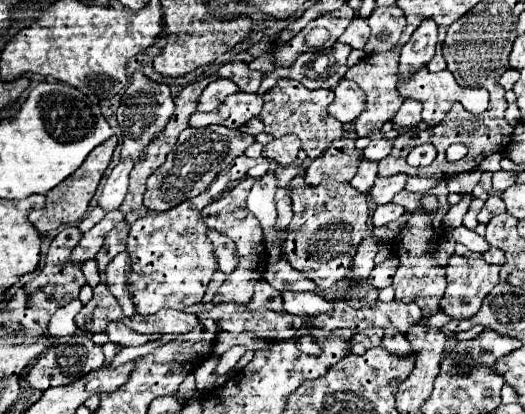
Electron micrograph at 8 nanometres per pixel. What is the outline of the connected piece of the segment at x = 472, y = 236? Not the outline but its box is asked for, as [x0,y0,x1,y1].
[451,225,489,253]

